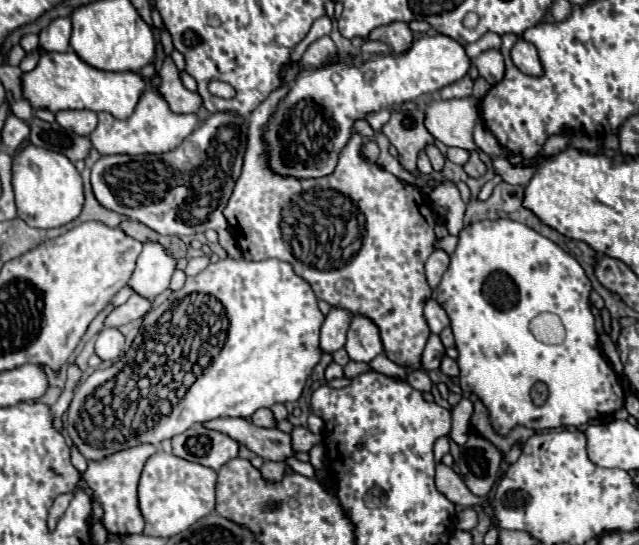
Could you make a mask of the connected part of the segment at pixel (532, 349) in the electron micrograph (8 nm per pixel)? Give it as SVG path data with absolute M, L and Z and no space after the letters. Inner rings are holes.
M501 218L497 222L475 222L459 232L457 248L451 254L449 268L437 288L437 302L447 312L455 334L461 388L479 396L489 410L495 432L505 436L517 424L535 432L559 426L579 428L585 422L613 414L623 406L623 390L617 382L617 374L607 360L603 360L603 352L599 348L595 318L589 304L591 290L593 286L579 262L563 252L555 242L537 234L525 224ZM541 312L557 314L563 320L567 330L563 344L543 344L533 336L529 324ZM537 380L545 382L549 388L549 398L543 406L535 406L529 396L529 390Z

